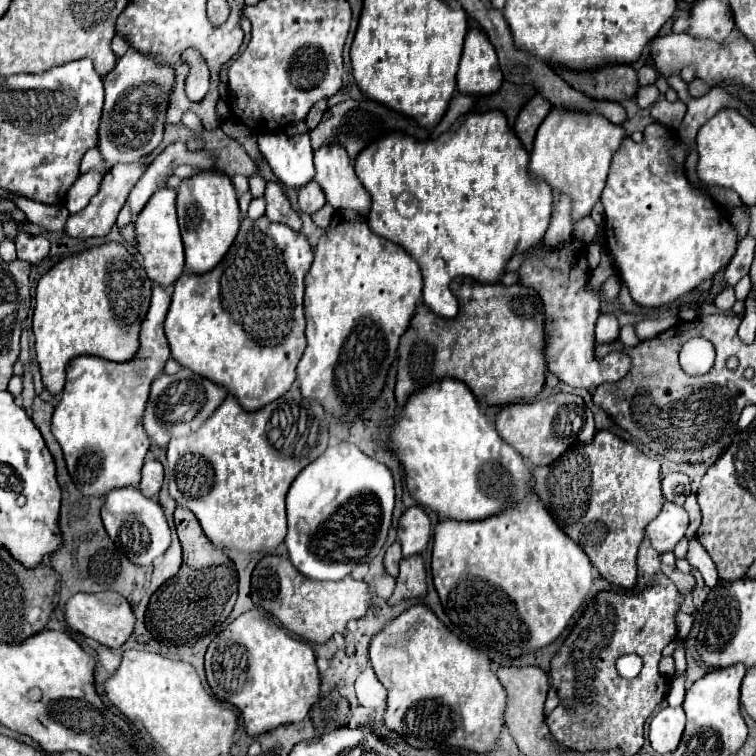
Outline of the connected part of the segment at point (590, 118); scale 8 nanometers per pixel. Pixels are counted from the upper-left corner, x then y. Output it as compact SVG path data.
M552 108L540 124L534 148L530 154L530 178L546 182L554 194L566 194L572 200L572 222L590 216L594 204L606 186L606 176L614 146L626 136L622 126L608 122L598 114L574 114Z

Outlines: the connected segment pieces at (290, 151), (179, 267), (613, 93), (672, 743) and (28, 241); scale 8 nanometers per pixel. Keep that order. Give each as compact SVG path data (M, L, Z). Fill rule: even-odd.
M266 132L258 136L258 148L278 182L286 188L302 188L314 178L308 134L286 136L282 132Z
M162 188L146 204L144 212L136 218L136 248L144 256L144 268L152 282L160 286L172 286L184 272L184 246L180 238L178 218L176 218L176 190Z
M606 66L598 74L574 74L570 70L556 68L556 72L574 88L594 100L622 102L636 96L638 74L632 66Z
M662 708L650 722L650 744L654 752L668 754L678 748L680 736L684 732L684 710L682 708Z
M18 230L18 236L16 236L14 244L16 244L16 250L18 250L18 260L24 260L28 264L38 264L50 252L48 238L30 236L24 230Z

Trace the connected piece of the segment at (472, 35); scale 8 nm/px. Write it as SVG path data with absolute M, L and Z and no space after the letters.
M472 28L464 40L464 52L458 68L458 92L470 96L494 94L502 86L502 72L496 50L484 32Z

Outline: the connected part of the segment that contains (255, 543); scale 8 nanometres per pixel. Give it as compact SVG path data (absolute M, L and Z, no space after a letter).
M294 384L286 396L274 400L258 412L244 412L234 396L192 434L186 438L172 438L168 444L168 486L170 496L184 508L196 514L202 530L210 542L222 550L264 552L272 554L287 534L287 515L284 498L296 474L314 462L328 446L328 420L322 406L306 402Z

